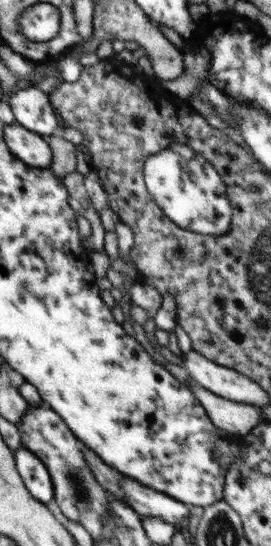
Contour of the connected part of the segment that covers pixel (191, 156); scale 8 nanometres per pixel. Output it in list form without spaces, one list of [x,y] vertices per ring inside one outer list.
[[[174,143],[148,157],[143,167],[144,183],[165,217],[181,229],[208,236],[228,234],[232,208],[216,168],[188,145]]]

